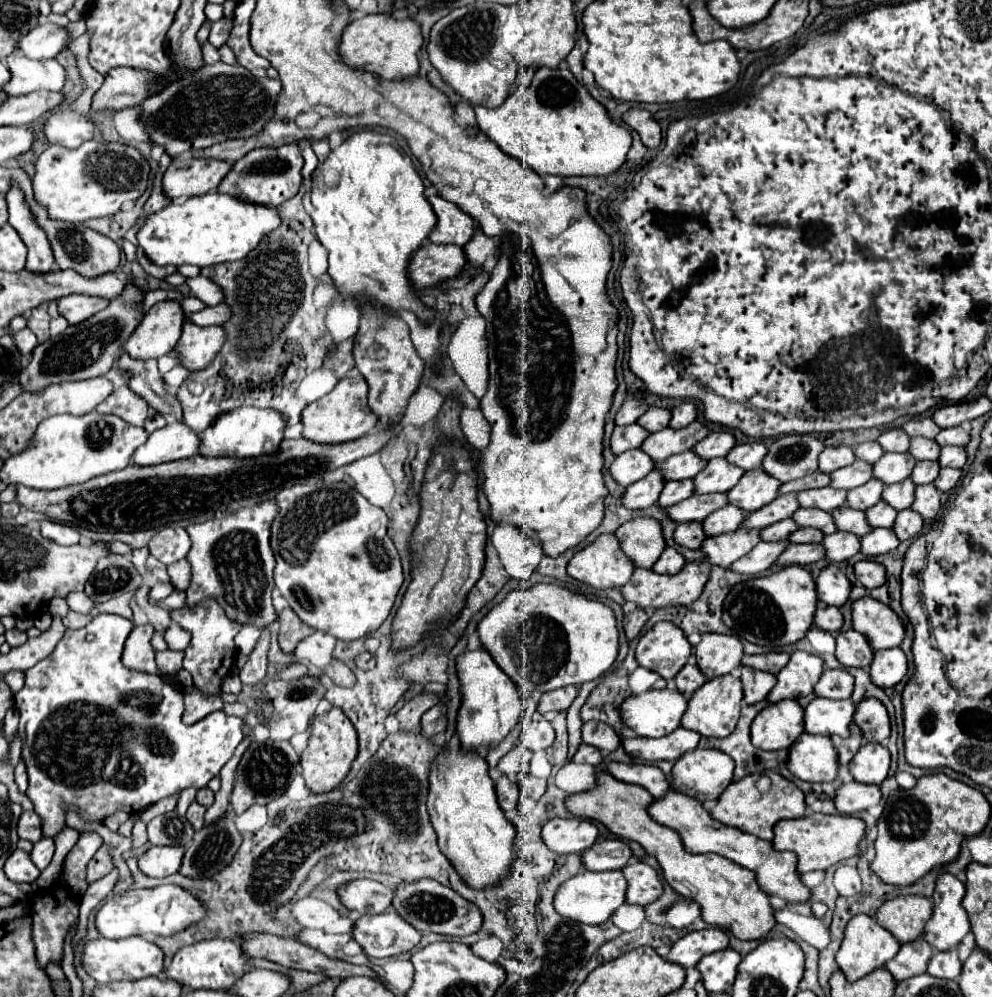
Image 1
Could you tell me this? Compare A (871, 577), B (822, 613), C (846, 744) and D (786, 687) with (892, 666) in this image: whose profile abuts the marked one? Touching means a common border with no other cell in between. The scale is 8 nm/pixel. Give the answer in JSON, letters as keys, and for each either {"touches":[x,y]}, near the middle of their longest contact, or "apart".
{"A":"apart","B":"apart","C":"apart","D":"apart"}

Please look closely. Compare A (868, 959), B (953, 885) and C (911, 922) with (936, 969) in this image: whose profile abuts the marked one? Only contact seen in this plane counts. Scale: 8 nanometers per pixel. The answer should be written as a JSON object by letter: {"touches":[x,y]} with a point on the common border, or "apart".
{"A":"apart","B":{"touches":[944,950]},"C":"apart"}

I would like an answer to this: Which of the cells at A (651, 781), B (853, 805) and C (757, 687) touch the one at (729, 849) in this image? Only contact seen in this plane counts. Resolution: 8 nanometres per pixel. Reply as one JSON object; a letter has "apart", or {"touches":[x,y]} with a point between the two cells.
{"A":{"touches":[664,795]},"B":"apart","C":"apart"}

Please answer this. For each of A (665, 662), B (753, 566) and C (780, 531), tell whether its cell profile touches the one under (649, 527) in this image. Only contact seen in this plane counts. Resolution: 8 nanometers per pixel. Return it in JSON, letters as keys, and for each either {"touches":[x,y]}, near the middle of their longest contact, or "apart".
{"A":"apart","B":"apart","C":"apart"}

